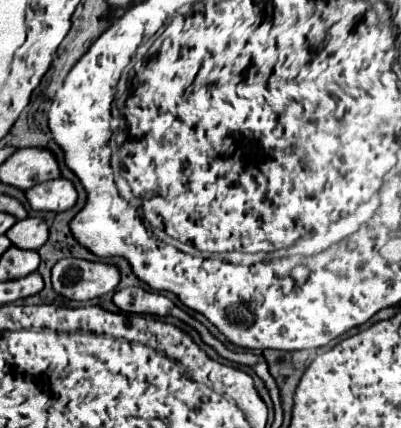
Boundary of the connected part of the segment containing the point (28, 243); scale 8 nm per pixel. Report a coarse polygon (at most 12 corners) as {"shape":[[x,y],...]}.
{"shape":[[42,217],[18,221],[6,235],[16,247],[40,249],[48,241]]}

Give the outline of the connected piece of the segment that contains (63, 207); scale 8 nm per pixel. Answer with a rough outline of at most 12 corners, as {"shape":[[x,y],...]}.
{"shape":[[68,179],[40,183],[26,191],[34,211],[62,213],[76,205]]}

